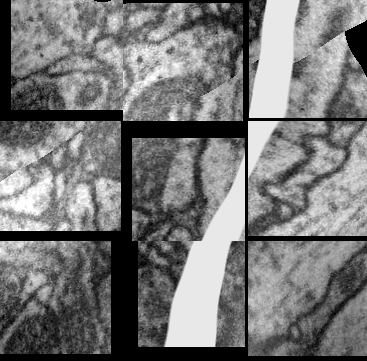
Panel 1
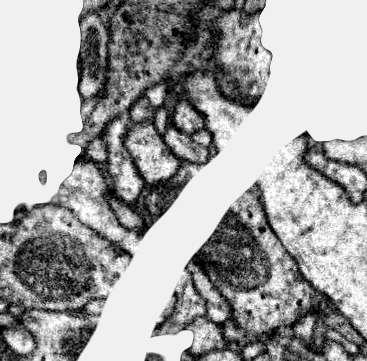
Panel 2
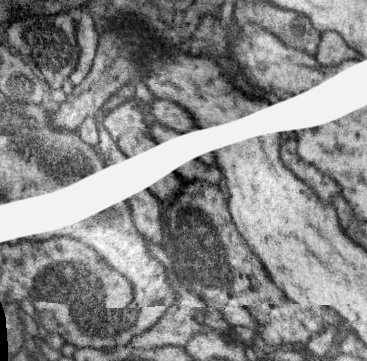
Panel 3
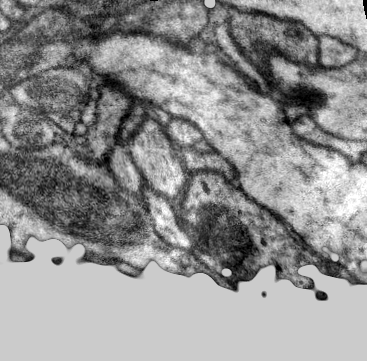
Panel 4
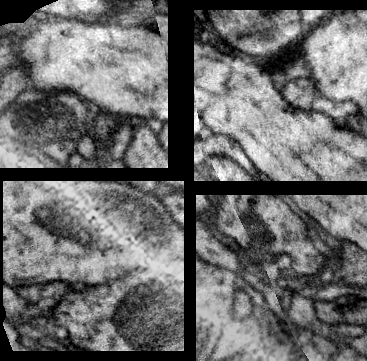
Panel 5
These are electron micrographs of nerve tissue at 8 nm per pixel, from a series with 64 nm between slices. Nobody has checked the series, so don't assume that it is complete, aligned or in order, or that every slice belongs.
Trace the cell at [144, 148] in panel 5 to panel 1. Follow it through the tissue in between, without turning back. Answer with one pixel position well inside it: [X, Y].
[113, 197]

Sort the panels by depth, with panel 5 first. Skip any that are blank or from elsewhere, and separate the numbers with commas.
5, 4, 3, 2, 1

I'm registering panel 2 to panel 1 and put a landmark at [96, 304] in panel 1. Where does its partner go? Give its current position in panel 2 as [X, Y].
[115, 62]

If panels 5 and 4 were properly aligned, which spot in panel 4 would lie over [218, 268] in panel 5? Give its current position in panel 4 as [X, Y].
[182, 252]

